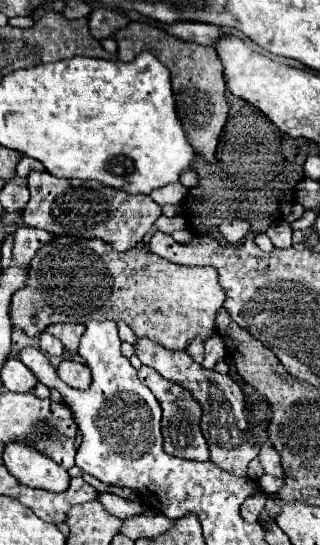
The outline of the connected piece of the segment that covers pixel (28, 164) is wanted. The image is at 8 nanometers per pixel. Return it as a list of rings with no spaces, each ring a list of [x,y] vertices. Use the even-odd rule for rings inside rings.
[[[22,157],[22,161],[16,167],[18,177],[28,177],[30,171],[44,171],[44,165],[32,157]]]

